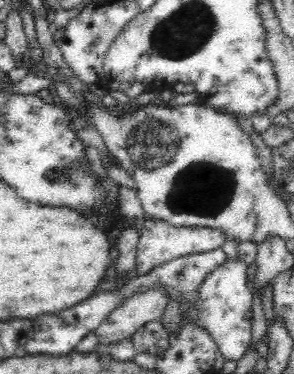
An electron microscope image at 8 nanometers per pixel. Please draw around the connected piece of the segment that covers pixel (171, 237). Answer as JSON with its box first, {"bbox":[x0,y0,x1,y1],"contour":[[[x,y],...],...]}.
{"bbox":[136,218,227,276],"contour":[[[147,218],[140,228],[138,240],[136,267],[137,276],[144,276],[159,264],[192,253],[210,252],[221,248],[227,238],[220,229],[210,227],[173,227],[165,220]]]}

